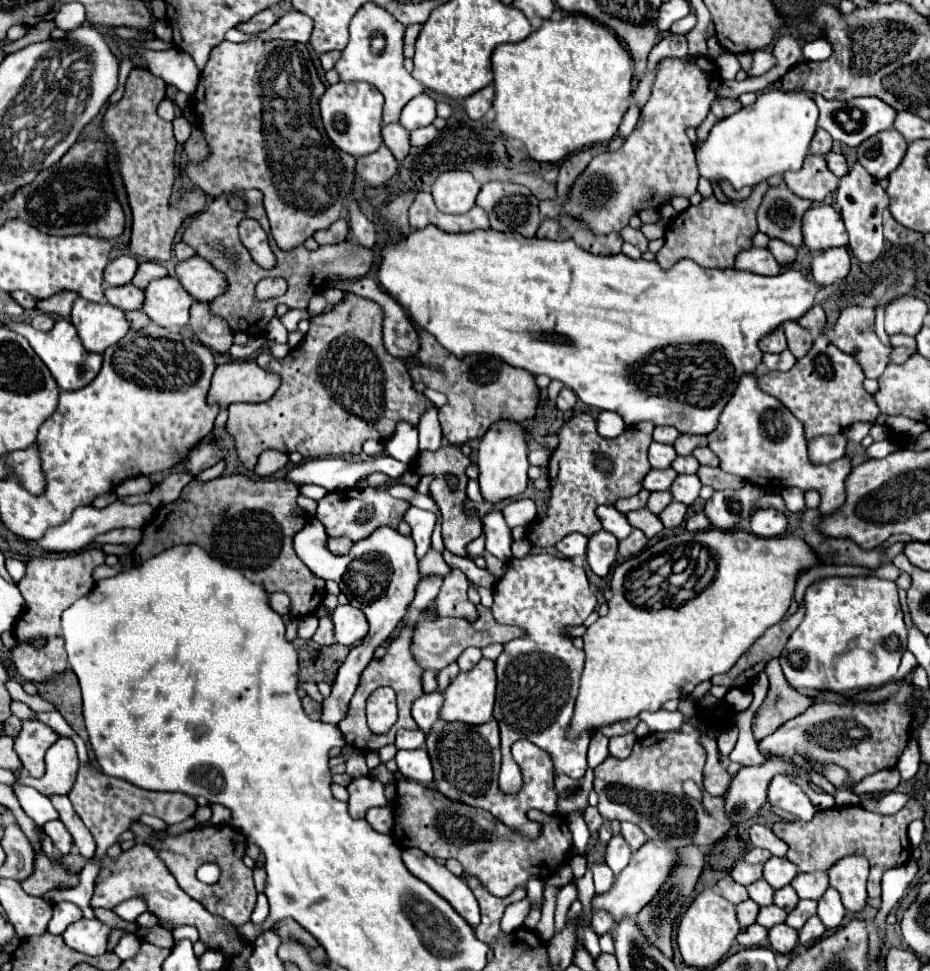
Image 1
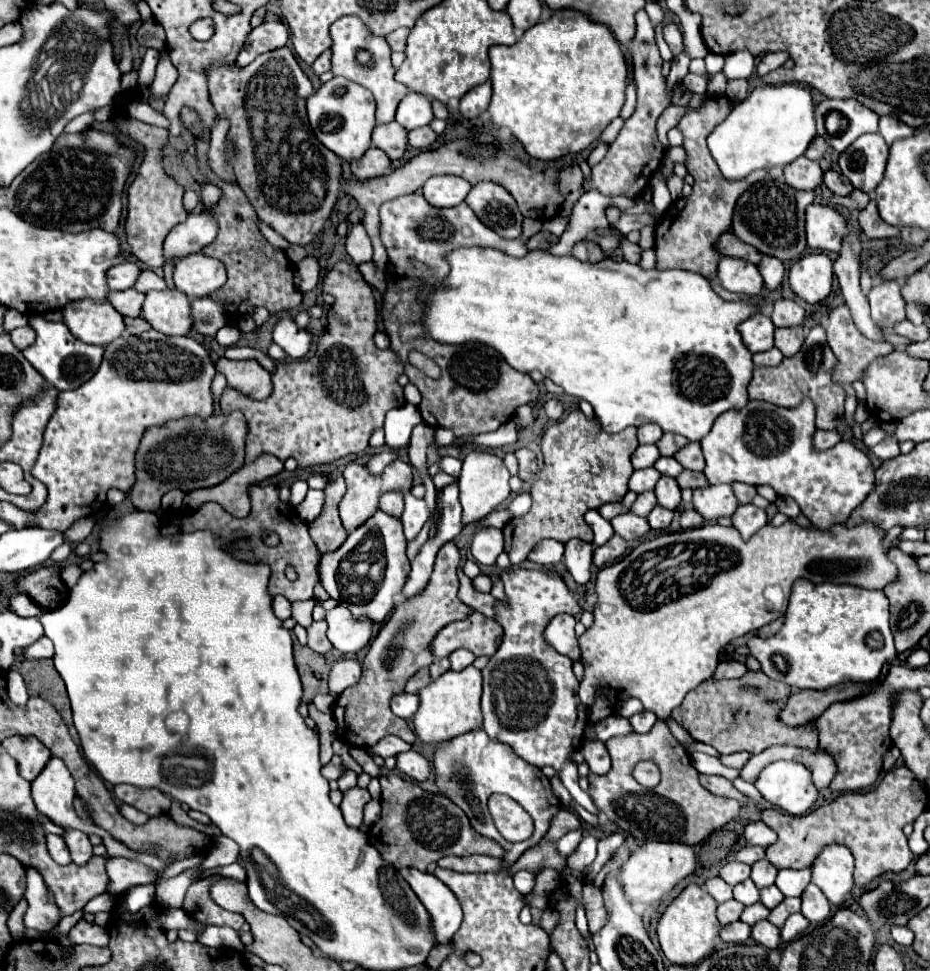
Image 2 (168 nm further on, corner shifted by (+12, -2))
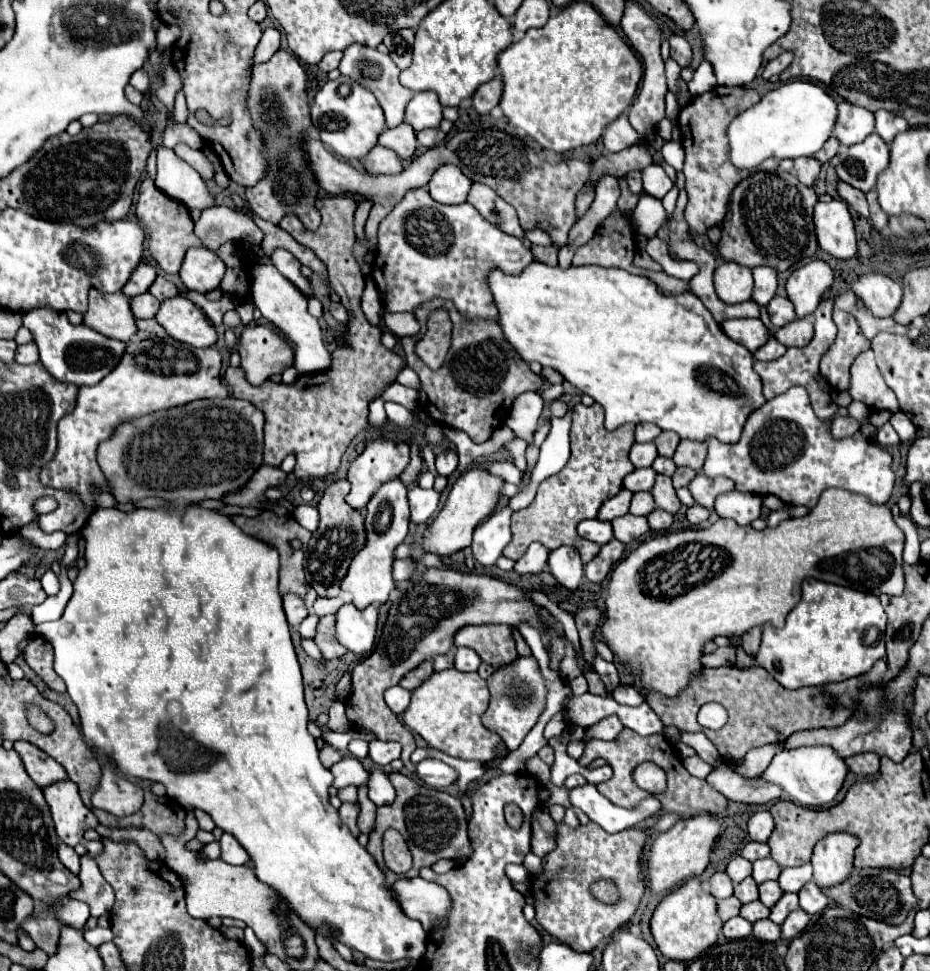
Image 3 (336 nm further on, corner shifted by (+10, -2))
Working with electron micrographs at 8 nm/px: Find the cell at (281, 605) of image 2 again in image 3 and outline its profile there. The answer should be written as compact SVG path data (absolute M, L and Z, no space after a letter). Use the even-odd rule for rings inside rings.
M288 593L288 595L284 595L282 599L284 599L284 611L286 611L286 619L288 619L288 623L294 625L294 627L300 625L302 619L308 615L302 597L296 597L296 595Z

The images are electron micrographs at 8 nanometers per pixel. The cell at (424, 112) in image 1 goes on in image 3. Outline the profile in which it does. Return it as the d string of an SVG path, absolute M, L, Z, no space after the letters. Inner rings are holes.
M432 91L416 93L406 107L404 121L410 123L414 131L438 127L442 121L442 105L436 99L436 93L432 93Z

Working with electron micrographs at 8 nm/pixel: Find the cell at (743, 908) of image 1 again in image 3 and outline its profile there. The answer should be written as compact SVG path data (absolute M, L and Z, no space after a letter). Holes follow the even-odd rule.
M728 897L724 901L718 901L718 915L722 921L728 921L740 913L742 903L736 897Z

